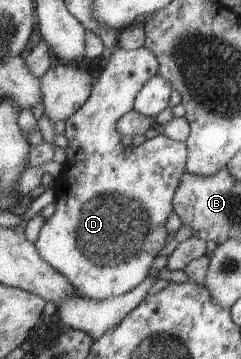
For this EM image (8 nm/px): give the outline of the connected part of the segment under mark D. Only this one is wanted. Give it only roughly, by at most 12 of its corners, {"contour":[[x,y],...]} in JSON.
{"contour":[[113,51],[66,121],[34,242],[79,297],[128,294],[167,244],[186,143],[121,144],[160,72]]}

